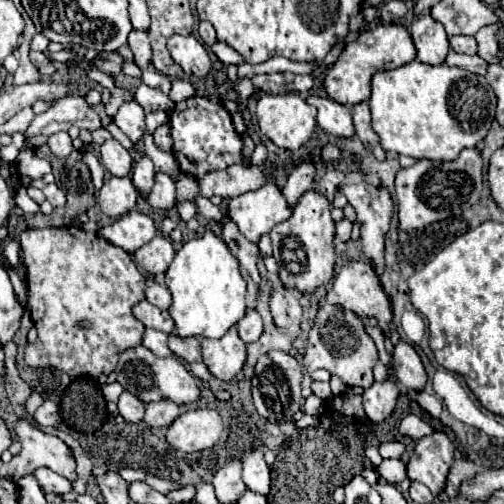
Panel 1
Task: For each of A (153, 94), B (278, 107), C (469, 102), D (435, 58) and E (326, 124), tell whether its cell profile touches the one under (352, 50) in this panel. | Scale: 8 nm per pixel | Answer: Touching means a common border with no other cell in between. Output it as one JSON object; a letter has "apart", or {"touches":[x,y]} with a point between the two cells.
{"A":"apart","B":"apart","C":{"touches":[385,70]},"D":{"touches":[412,43]},"E":{"touches":[338,102]}}

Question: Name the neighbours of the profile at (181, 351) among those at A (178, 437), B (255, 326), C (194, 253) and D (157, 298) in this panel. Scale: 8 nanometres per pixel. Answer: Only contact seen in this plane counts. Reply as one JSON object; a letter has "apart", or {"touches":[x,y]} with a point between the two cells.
{"A":"apart","B":"apart","C":{"touches":[186,337]},"D":"apart"}

